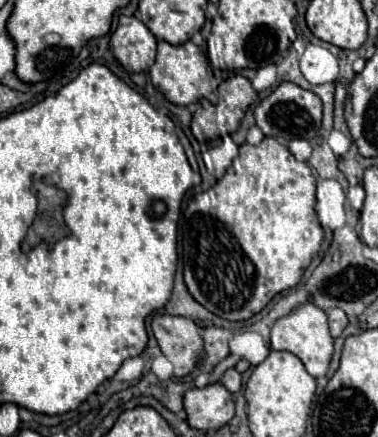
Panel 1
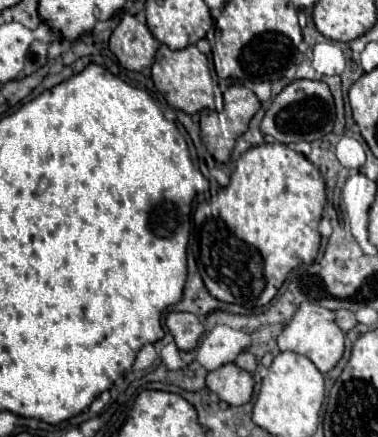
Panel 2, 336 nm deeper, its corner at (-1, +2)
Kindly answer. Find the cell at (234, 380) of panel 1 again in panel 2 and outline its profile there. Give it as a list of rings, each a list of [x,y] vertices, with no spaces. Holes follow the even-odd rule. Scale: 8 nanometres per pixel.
[[[243,351],[243,353],[235,359],[235,365],[239,365],[241,369],[245,369],[245,371],[253,373],[253,371],[255,371],[255,367],[257,367],[257,359],[255,359],[255,355],[253,355],[253,353]]]

